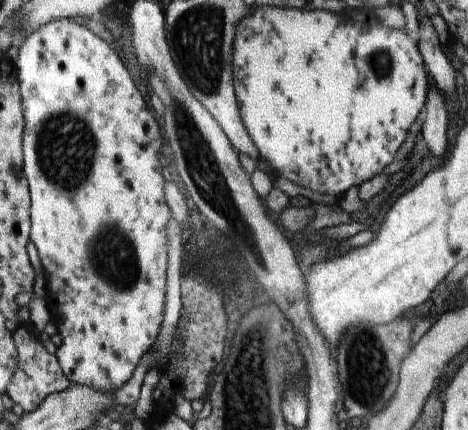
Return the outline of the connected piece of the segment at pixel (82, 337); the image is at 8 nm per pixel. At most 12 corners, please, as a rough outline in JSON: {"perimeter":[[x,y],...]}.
{"perimeter":[[70,18],[19,47],[29,239],[72,384],[165,310],[160,127]]}

